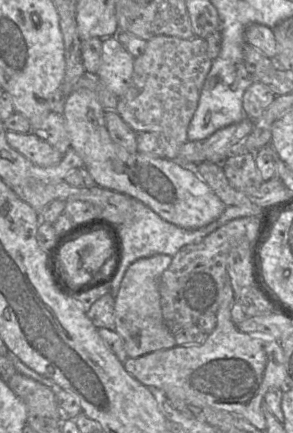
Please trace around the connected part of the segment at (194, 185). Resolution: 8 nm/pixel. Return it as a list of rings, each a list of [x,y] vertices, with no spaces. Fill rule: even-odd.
[[[88,89],[72,92],[66,96],[62,105],[62,115],[69,134],[71,150],[82,158],[84,169],[90,173],[97,186],[137,199],[150,207],[164,220],[182,228],[198,229],[221,216],[227,206],[193,169],[183,167],[175,160],[153,157],[142,152],[130,153],[126,151],[110,138],[104,113],[105,109],[96,95]]]

